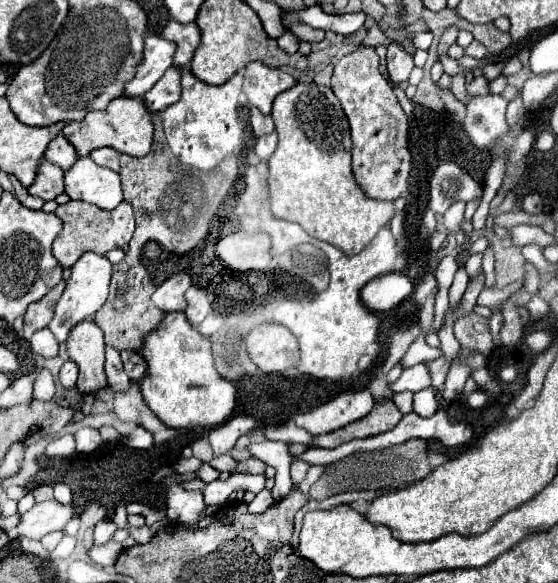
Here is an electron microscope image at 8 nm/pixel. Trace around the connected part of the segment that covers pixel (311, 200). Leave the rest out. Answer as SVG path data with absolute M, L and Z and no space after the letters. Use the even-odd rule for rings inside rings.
M297 82L289 90L281 92L273 102L271 112L279 142L277 150L269 158L269 192L271 192L271 210L277 214L277 218L297 222L309 236L329 242L337 248L341 248L347 254L361 252L369 240L389 224L393 216L393 204L391 202L379 202L365 196L365 192L359 188L355 178L351 176L351 138L349 138L349 122L345 118L345 112L333 94L331 88L319 86L315 82L305 84Z

